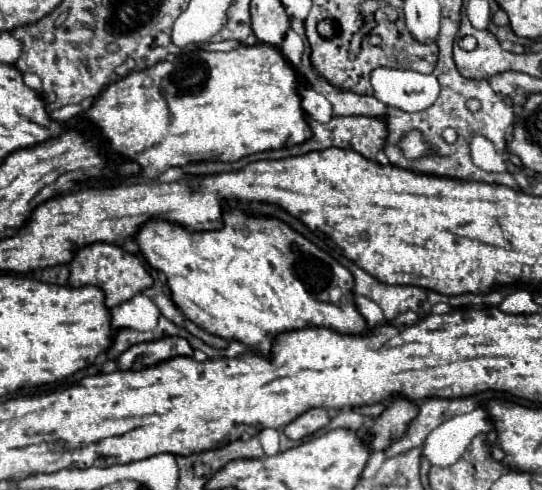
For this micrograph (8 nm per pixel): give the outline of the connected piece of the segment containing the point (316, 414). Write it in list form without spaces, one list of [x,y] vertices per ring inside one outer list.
[[[312,408],[302,416],[298,416],[296,420],[292,420],[288,426],[284,426],[284,434],[290,440],[302,440],[306,436],[312,436],[320,428],[328,426],[328,422],[330,422],[330,416],[324,408]]]

